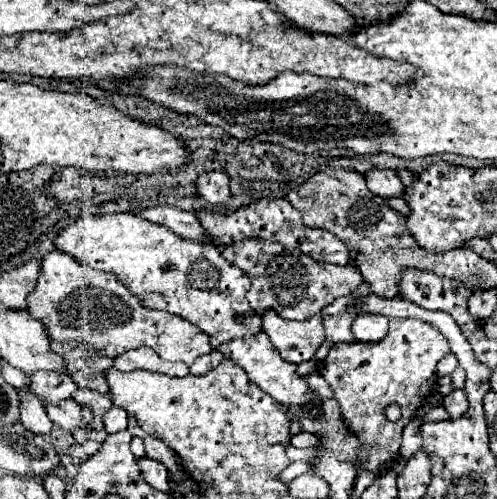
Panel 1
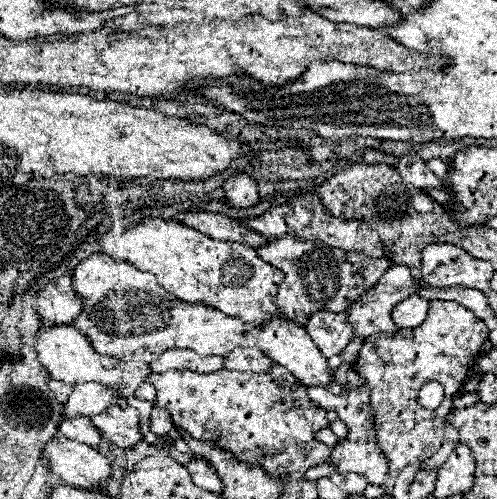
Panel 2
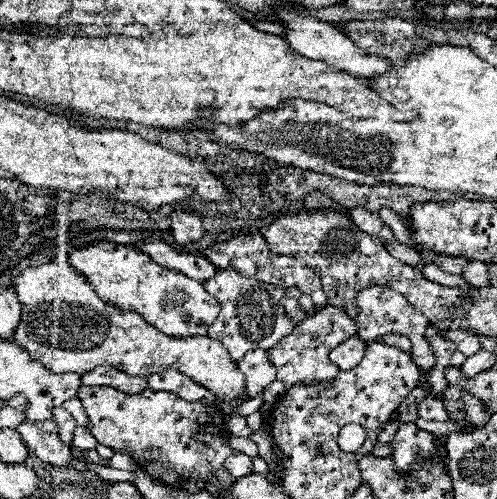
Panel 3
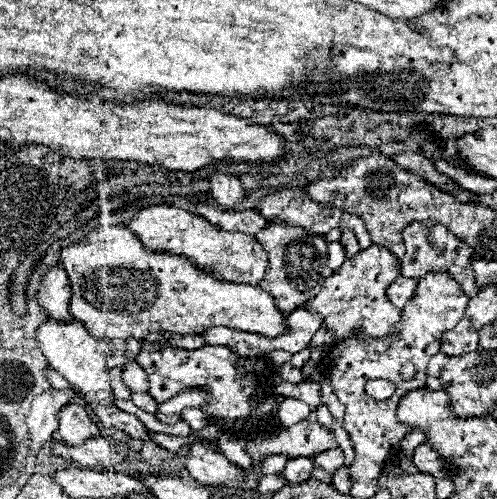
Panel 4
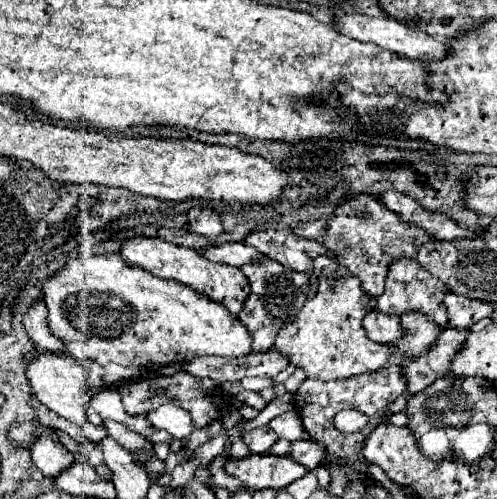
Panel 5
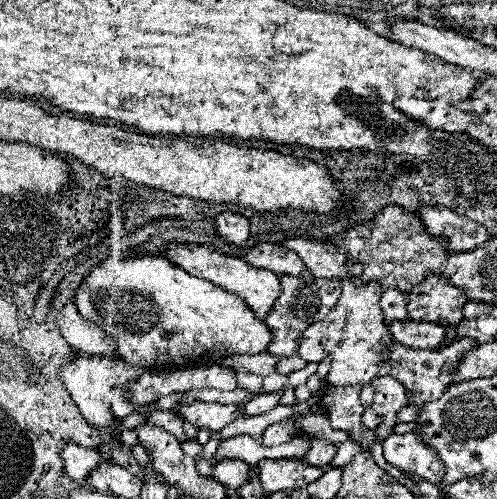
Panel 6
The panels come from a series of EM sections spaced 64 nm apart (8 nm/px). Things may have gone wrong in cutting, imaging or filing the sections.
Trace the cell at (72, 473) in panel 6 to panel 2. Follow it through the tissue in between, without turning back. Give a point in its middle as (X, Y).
(81, 429)

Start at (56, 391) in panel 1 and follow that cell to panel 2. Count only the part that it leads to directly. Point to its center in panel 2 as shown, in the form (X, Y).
(91, 398)

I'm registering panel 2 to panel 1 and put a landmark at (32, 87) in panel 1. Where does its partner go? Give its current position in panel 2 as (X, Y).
(56, 93)

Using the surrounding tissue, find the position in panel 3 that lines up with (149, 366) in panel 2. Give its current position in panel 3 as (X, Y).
(78, 379)

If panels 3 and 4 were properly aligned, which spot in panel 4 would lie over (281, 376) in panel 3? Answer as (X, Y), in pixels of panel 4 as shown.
(335, 319)

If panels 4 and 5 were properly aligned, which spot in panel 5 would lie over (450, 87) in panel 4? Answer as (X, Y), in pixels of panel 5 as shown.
(436, 122)

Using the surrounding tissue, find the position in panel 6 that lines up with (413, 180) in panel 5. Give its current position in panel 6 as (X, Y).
(445, 184)

